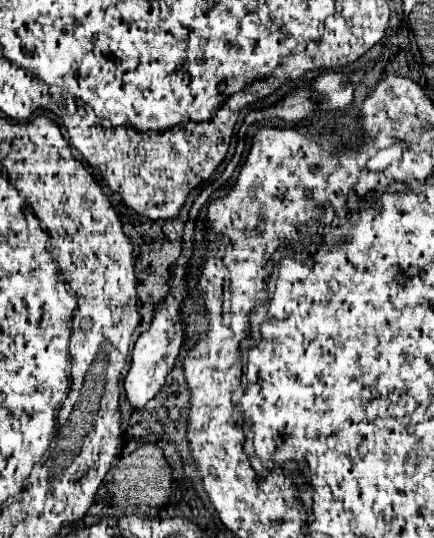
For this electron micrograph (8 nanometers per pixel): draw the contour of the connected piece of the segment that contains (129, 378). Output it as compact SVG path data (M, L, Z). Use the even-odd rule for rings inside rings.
M162 303L154 315L154 321L146 333L142 333L134 345L132 351L132 365L124 379L124 391L126 399L134 409L144 409L144 405L156 397L156 393L162 389L166 375L172 371L180 347L184 343L184 323L180 319L182 309L166 309L166 303Z

